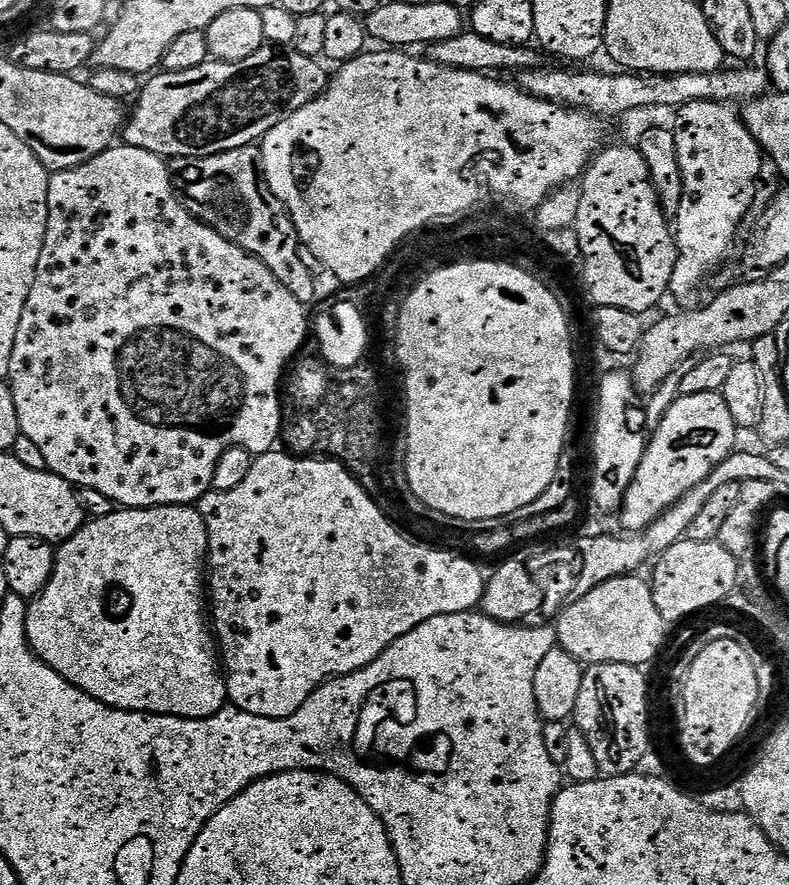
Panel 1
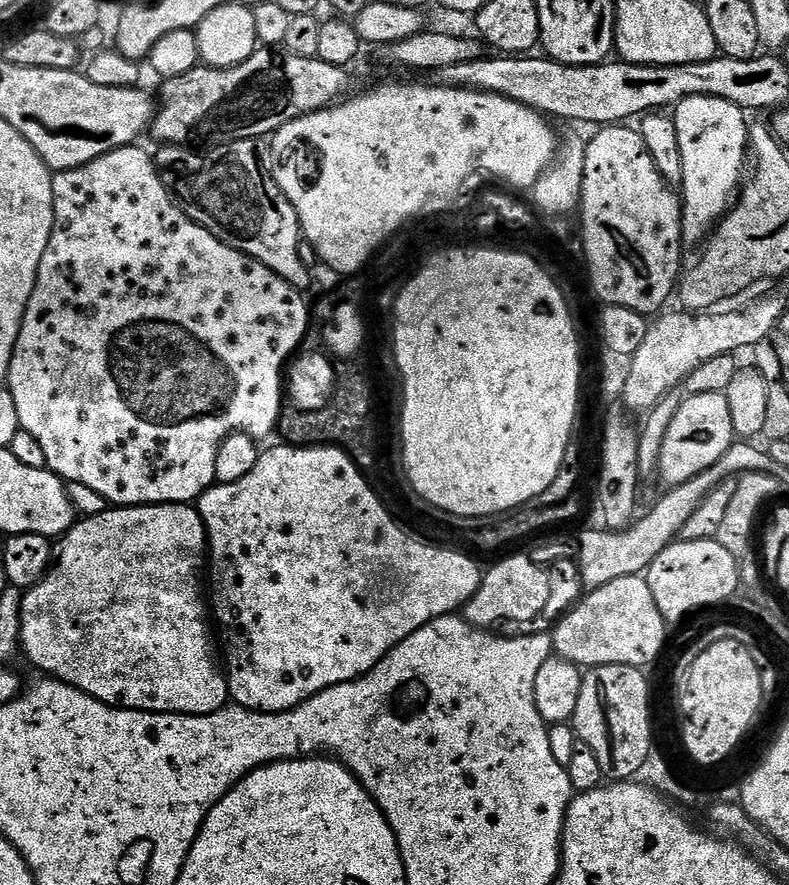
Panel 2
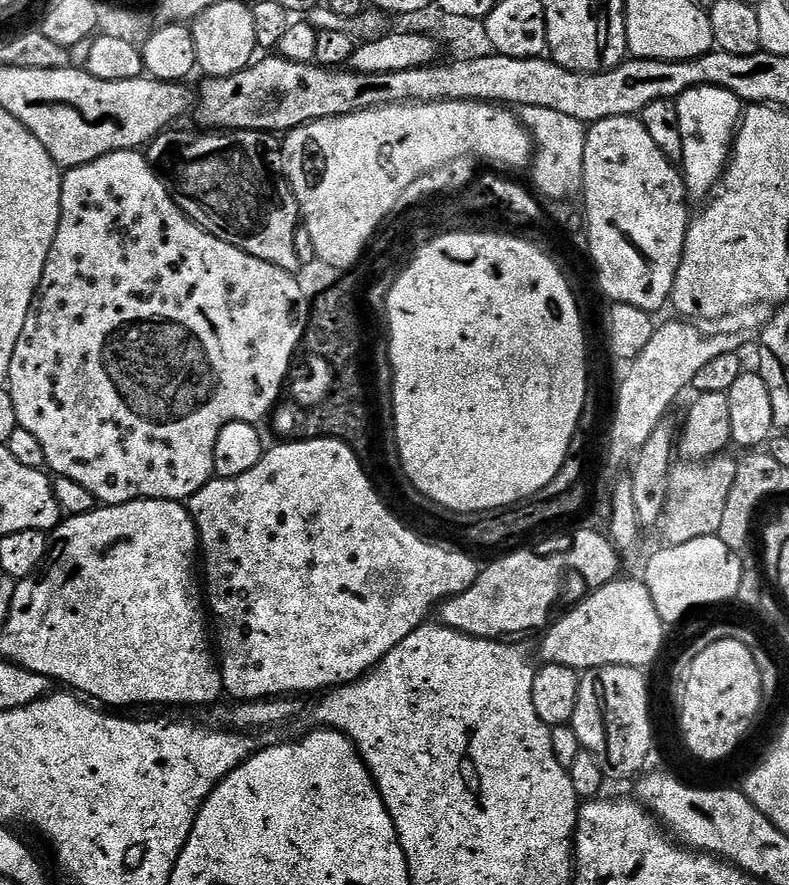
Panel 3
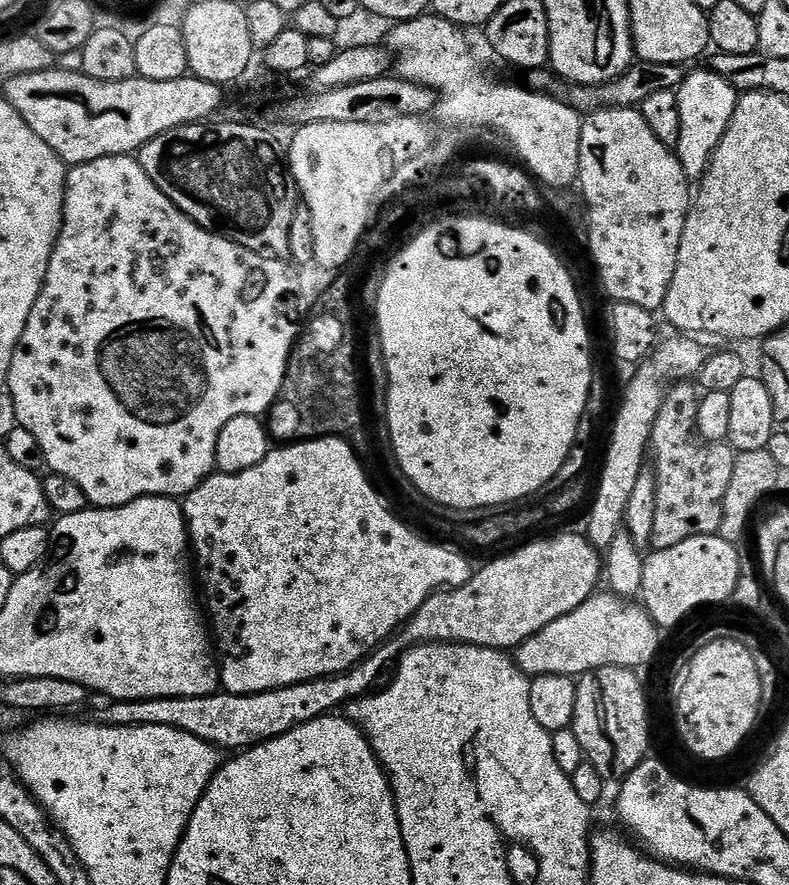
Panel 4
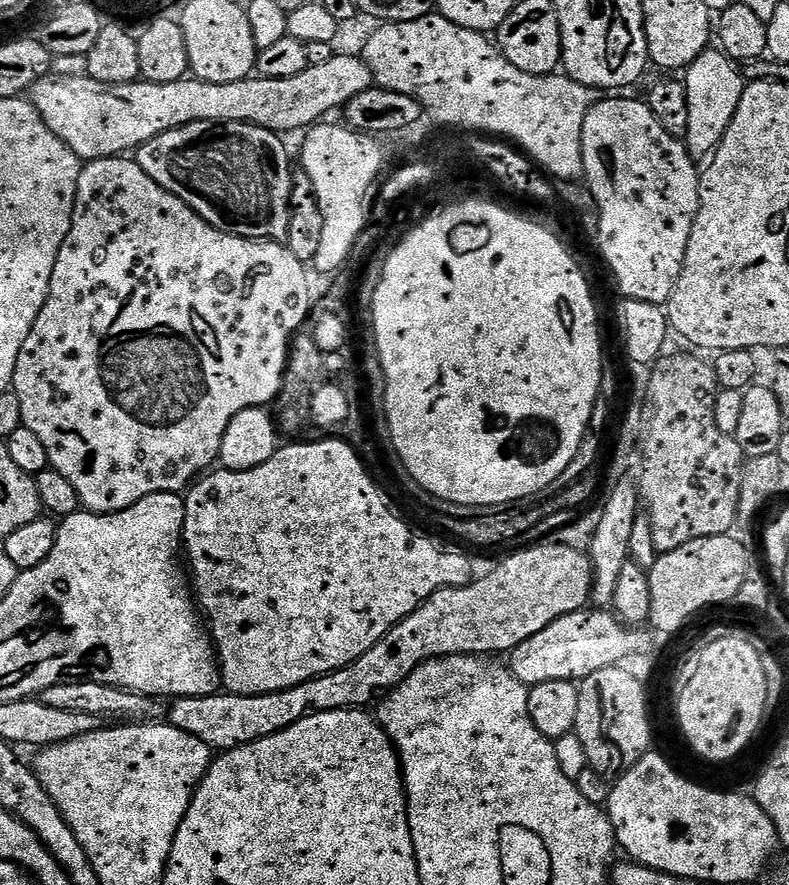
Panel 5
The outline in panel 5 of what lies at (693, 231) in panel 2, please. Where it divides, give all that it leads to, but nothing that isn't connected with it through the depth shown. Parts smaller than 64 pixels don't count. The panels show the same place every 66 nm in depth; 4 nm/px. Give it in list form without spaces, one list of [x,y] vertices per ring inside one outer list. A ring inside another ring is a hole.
[[[705,50],[698,54],[695,61],[688,65],[682,76],[685,90],[685,110],[688,125],[682,137],[693,157],[707,157],[724,135],[742,91],[742,72],[733,61],[719,50]]]

